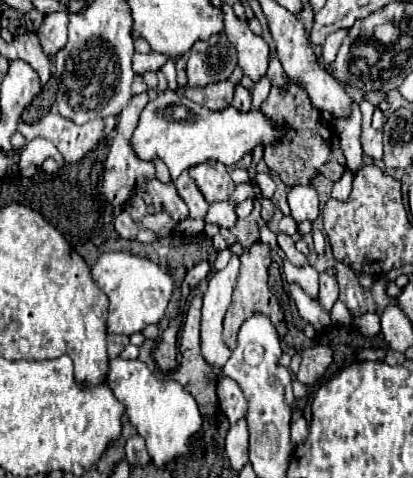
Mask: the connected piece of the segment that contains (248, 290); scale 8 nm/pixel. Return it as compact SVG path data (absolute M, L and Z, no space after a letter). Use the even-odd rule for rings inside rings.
M252 243L244 249L244 253L240 255L240 273L238 273L238 281L236 281L236 289L234 289L234 295L232 295L232 305L224 317L224 343L228 345L228 349L234 349L234 343L236 343L236 333L238 333L238 327L242 325L242 321L252 315L254 311L262 311L264 315L268 315L274 323L274 327L278 329L278 335L284 337L286 333L286 319L284 319L284 313L280 309L280 303L278 299L272 295L270 287L268 287L268 265L272 263L272 249L270 245L266 243Z

